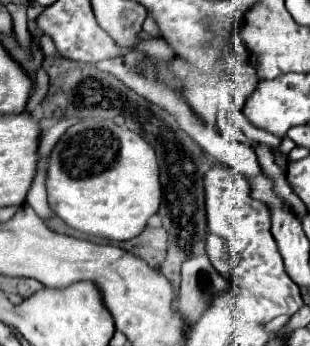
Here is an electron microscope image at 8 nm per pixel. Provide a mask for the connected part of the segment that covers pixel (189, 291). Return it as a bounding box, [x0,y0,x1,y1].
[177,254,229,326]

